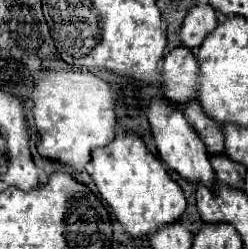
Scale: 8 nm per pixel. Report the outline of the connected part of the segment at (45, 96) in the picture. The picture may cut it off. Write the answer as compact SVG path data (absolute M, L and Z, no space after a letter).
M46 70L34 80L32 114L38 132L38 154L60 160L74 172L84 170L90 152L114 138L116 98L108 82L86 70Z

